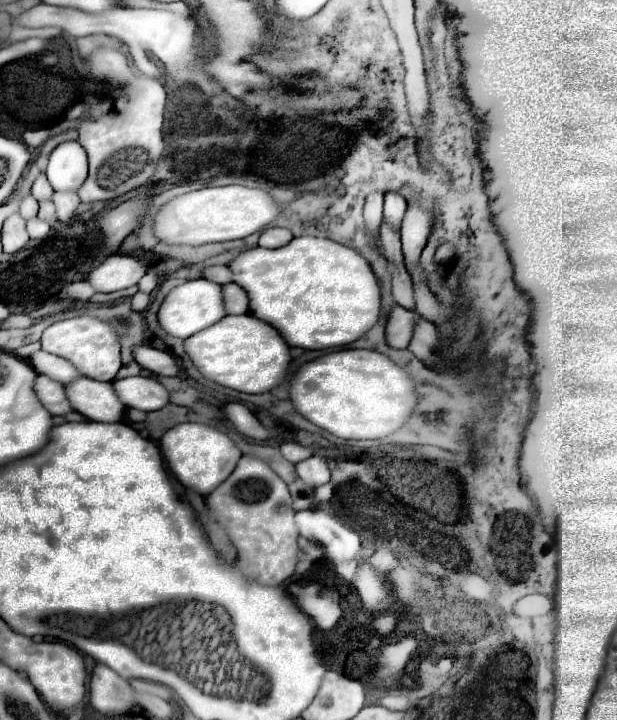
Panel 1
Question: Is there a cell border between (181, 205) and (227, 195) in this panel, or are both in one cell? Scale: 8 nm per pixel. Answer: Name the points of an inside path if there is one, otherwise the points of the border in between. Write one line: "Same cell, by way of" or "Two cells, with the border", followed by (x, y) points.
Same cell, by way of (192, 201)

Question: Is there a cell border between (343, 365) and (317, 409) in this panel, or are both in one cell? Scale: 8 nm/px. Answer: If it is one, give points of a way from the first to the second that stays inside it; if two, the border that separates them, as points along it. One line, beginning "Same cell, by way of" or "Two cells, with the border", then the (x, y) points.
Same cell, by way of (345, 393)

